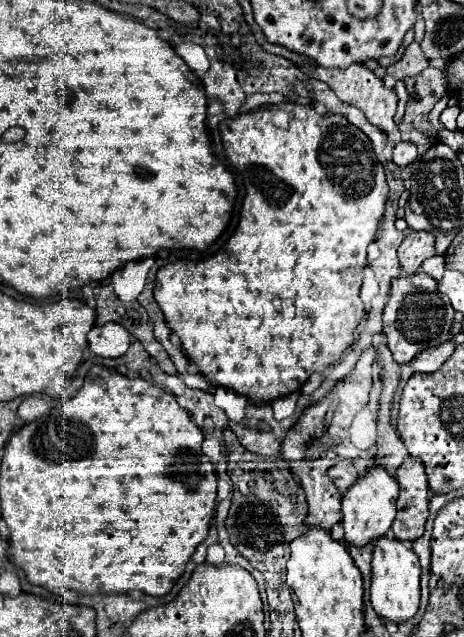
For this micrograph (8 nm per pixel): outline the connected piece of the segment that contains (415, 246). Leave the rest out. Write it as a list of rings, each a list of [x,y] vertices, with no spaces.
[[[412,231],[408,237],[404,237],[402,245],[398,247],[400,267],[408,275],[418,273],[422,261],[432,255],[434,255],[434,237],[432,233],[424,233],[424,231]]]

